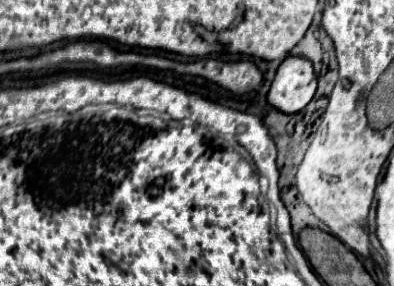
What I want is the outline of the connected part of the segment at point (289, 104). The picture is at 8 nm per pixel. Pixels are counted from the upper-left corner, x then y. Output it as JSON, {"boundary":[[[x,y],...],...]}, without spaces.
{"boundary":[[[288,55],[276,69],[268,91],[268,103],[282,113],[298,113],[316,93],[316,75],[312,61],[300,55]]]}

